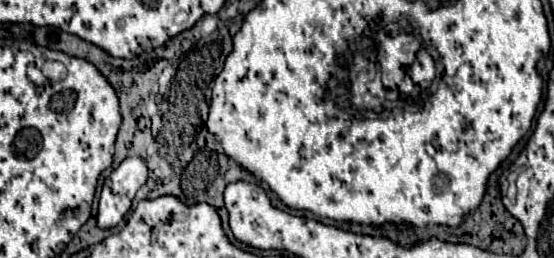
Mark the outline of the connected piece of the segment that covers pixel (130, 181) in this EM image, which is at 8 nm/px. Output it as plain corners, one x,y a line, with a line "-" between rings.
139,156
125,158
105,180
99,200
99,226
117,226
125,212
131,208
131,200
137,190
147,182
147,164

